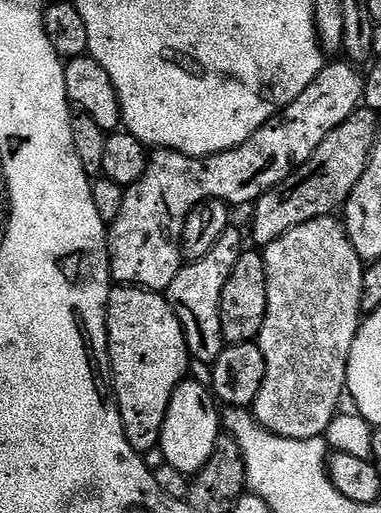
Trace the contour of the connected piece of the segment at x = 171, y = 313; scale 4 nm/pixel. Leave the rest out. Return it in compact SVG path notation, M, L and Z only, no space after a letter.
M121 286L121 289L114 291L109 297L109 351L111 353L111 364L115 369L115 376L121 380L126 380L129 383L129 388L133 391L133 396L137 399L137 416L141 419L141 424L145 428L160 429L165 423L165 417L168 413L170 403L179 387L179 385L186 379L185 367L189 364L189 344L185 341L185 328L181 325L181 320L177 317L178 309L174 307L168 299L164 300L162 293L157 290L150 290L144 286Z

